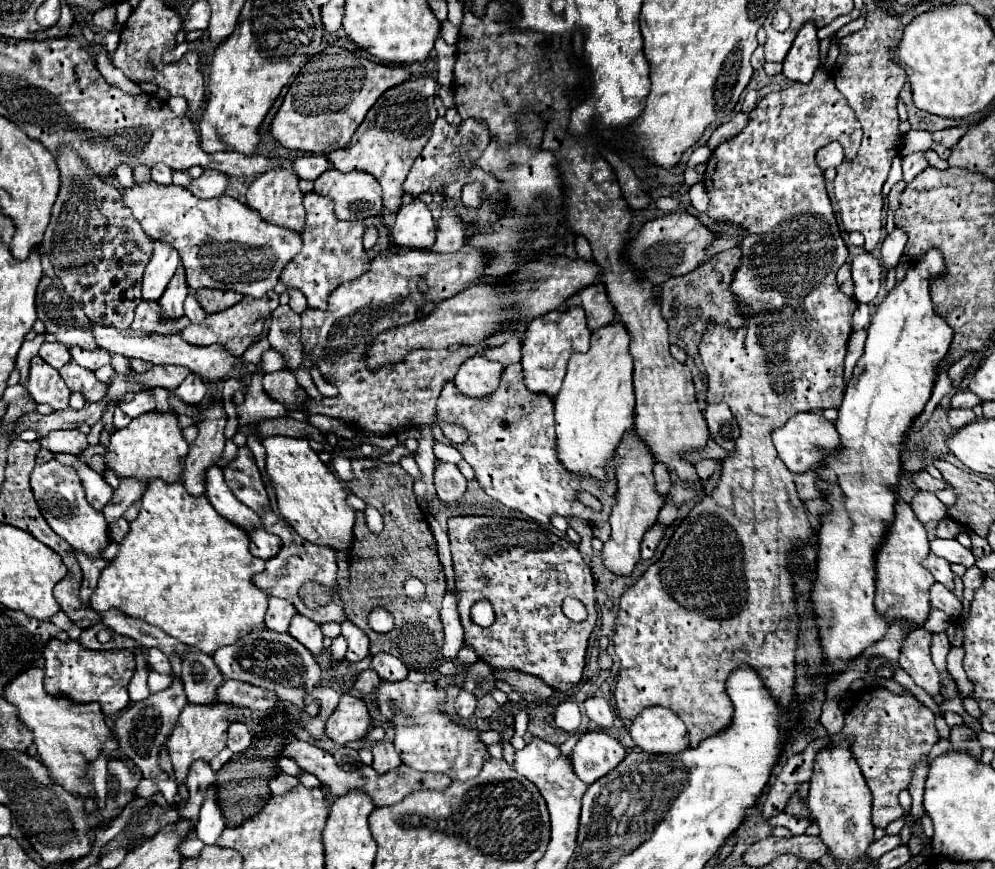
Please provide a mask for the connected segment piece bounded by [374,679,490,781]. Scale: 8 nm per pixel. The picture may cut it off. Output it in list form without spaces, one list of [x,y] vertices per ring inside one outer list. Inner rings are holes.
[[[380,681],[374,687],[376,705],[380,715],[394,725],[394,747],[398,749],[402,763],[418,769],[418,771],[432,771],[444,773],[454,781],[468,781],[476,777],[490,759],[488,747],[480,741],[480,731],[476,727],[464,727],[454,723],[446,709],[446,689],[438,687],[436,683],[424,681],[420,685],[404,681]]]

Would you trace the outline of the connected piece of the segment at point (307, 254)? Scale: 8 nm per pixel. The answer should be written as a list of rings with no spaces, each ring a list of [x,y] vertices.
[[[306,193],[304,195],[304,209],[306,209],[306,227],[302,233],[304,239],[304,247],[302,251],[284,267],[282,271],[282,281],[288,287],[296,287],[300,289],[310,307],[316,309],[326,309],[326,301],[328,295],[344,281],[352,281],[356,277],[360,277],[366,269],[368,263],[374,255],[382,253],[388,249],[390,245],[390,237],[388,237],[388,227],[382,223],[380,217],[372,217],[372,225],[378,227],[380,237],[378,243],[374,245],[372,251],[366,251],[362,245],[362,233],[366,229],[364,221],[352,223],[352,221],[340,221],[334,217],[332,213],[332,201],[328,201],[326,197],[318,197],[316,193]]]

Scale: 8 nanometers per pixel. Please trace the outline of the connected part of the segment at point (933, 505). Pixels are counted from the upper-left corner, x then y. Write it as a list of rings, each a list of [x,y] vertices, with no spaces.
[[[916,491],[910,507],[916,511],[916,517],[922,521],[922,523],[928,523],[928,521],[944,521],[948,519],[948,505],[944,505],[942,501],[938,501],[938,497],[930,491]]]

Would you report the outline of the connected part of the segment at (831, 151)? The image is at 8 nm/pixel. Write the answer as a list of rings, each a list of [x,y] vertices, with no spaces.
[[[830,143],[826,147],[822,147],[816,153],[816,163],[820,169],[830,169],[830,167],[838,167],[844,161],[844,153],[842,153],[842,145],[840,143]]]

